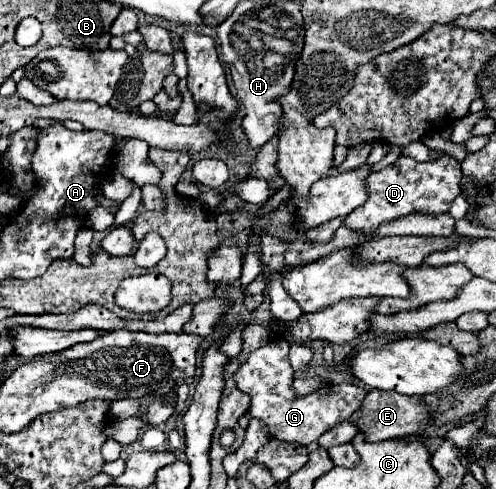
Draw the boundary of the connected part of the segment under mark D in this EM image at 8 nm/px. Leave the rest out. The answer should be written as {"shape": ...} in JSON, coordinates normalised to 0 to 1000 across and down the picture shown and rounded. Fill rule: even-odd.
{"shape":[[[813,317],[792,337],[760,354],[748,354],[748,362],[740,366],[744,407],[736,419],[712,427],[712,436],[696,444],[696,464],[720,468],[724,476],[752,476],[760,460],[821,444],[825,436],[881,440],[905,431],[909,407],[917,407],[929,395],[929,366],[929,337],[905,317],[893,317],[881,329],[865,333],[841,333],[837,325]]]}

